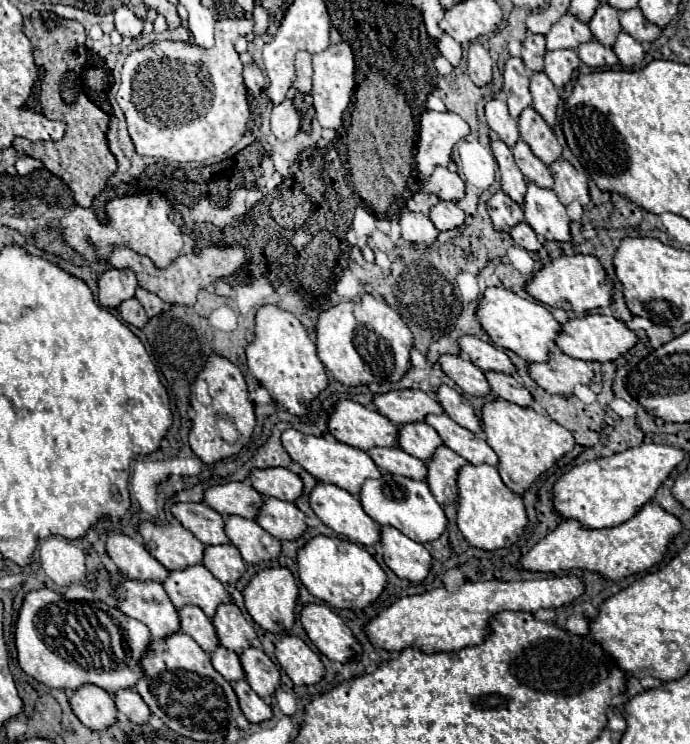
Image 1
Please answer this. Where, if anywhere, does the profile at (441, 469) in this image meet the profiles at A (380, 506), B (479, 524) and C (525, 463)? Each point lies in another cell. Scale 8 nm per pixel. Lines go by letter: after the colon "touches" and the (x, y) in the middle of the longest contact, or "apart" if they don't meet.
A: touches (432, 494)
B: touches (456, 477)
C: apart

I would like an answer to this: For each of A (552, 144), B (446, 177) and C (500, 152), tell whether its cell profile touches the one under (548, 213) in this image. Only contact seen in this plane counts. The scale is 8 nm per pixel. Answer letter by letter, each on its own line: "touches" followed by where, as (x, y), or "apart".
A: apart
B: apart
C: touches (524, 194)

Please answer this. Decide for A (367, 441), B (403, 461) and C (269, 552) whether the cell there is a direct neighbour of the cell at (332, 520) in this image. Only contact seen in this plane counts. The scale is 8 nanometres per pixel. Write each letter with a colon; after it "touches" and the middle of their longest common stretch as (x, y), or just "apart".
A: apart
B: apart
C: apart

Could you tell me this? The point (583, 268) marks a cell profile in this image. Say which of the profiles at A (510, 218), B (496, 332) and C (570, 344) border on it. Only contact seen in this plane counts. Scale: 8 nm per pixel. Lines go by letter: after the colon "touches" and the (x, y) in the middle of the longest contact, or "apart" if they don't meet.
A: apart
B: touches (541, 303)
C: touches (581, 314)

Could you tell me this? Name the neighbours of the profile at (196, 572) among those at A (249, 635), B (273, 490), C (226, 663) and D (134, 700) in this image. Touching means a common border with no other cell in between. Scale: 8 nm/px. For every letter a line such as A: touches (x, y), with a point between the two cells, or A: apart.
A: touches (218, 606)
B: apart
C: apart
D: apart

